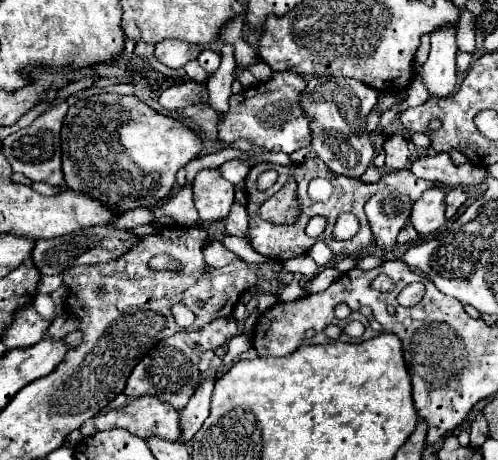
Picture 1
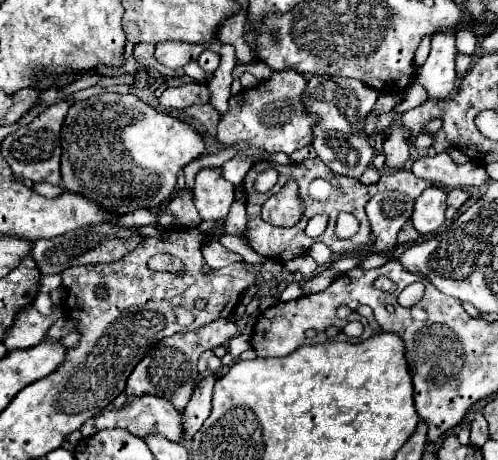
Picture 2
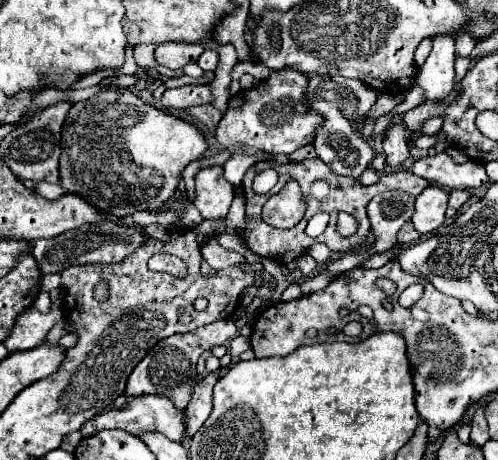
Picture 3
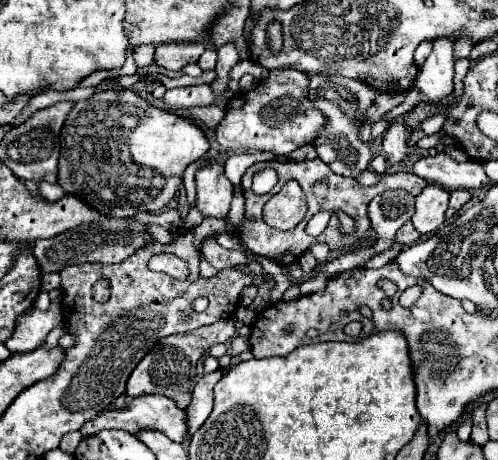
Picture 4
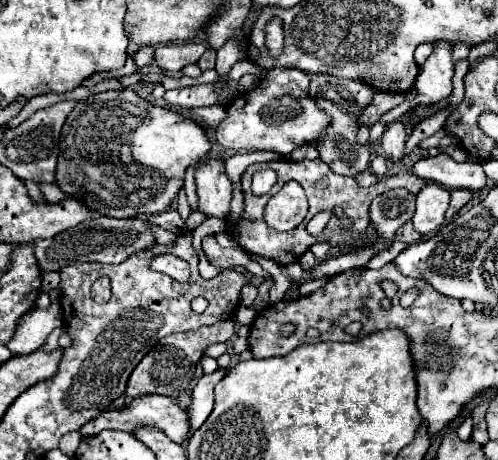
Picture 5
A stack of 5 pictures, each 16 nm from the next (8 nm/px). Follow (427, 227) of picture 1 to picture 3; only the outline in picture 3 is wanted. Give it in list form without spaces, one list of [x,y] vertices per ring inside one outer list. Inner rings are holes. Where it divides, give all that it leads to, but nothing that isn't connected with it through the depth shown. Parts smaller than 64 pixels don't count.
[[[428,186],[418,198],[412,216],[412,224],[420,234],[430,234],[444,224],[448,192],[440,186]]]

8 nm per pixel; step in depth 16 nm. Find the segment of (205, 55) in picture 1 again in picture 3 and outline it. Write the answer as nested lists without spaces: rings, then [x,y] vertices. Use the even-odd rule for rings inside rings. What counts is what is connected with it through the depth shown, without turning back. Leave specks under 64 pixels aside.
[[[204,50],[202,56],[198,58],[198,66],[204,72],[214,72],[216,70],[216,64],[218,64],[218,54],[214,50]]]

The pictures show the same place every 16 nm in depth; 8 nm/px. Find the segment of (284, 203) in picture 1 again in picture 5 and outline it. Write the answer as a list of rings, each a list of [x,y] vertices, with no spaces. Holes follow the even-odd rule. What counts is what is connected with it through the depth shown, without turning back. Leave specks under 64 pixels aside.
[[[286,182],[284,188],[268,200],[264,208],[264,220],[276,230],[292,230],[304,220],[306,212],[308,202],[300,184]]]

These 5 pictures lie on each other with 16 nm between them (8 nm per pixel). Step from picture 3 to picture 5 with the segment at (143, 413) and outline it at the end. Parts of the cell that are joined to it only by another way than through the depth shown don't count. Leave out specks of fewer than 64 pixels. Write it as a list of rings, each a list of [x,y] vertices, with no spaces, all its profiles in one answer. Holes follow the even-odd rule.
[[[146,394],[140,398],[130,400],[122,410],[110,410],[110,412],[102,412],[98,418],[90,420],[88,424],[84,424],[84,428],[80,428],[82,436],[94,436],[106,428],[110,430],[126,430],[126,432],[134,432],[140,426],[152,426],[158,428],[160,432],[164,432],[170,440],[182,444],[188,438],[188,412],[186,408],[180,408],[176,404],[176,400],[168,400],[168,396],[158,396],[158,394]]]

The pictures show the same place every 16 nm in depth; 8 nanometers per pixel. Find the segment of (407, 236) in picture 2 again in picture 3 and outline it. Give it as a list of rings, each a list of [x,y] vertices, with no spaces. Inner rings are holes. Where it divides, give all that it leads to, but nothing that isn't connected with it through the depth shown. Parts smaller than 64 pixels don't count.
[[[408,222],[408,224],[404,224],[404,226],[400,228],[400,232],[398,232],[398,244],[410,246],[410,244],[414,244],[414,242],[418,242],[418,240],[420,240],[420,234],[418,234],[416,228],[412,226],[412,222]]]

